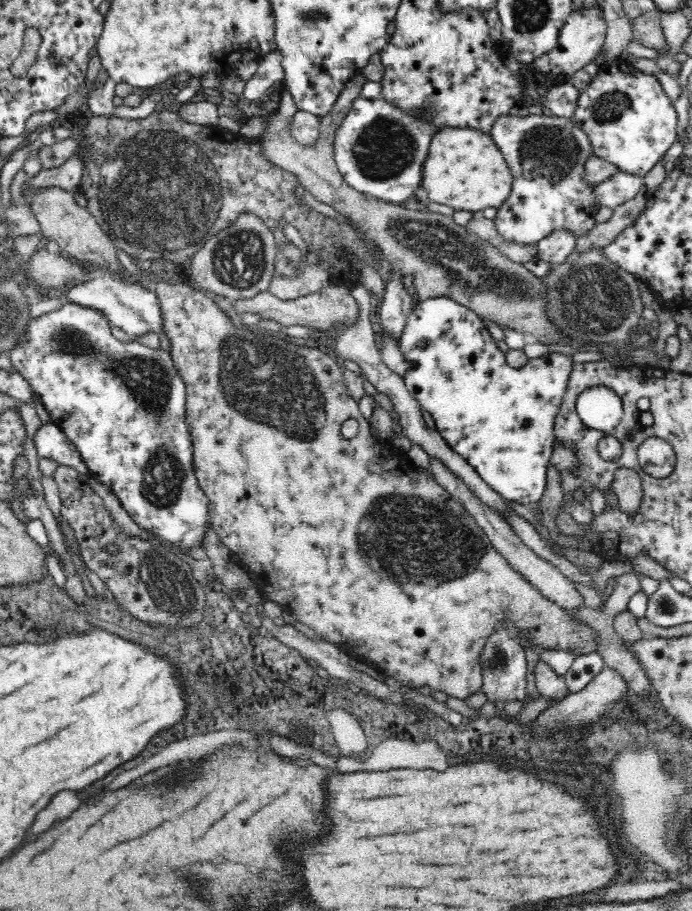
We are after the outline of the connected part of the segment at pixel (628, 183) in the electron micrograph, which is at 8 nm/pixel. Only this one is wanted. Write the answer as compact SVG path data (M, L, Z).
M618 171L595 185L591 195L598 209L614 209L632 200L642 186L644 186L643 177Z

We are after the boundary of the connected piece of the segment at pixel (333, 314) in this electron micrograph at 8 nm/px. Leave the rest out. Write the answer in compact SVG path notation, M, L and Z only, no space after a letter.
M329 286L328 289L319 291L314 295L308 295L296 300L280 300L272 296L270 292L259 294L248 300L236 300L235 308L239 312L256 312L261 318L277 320L280 324L287 327L290 325L302 325L316 330L326 330L333 322L344 321L346 326L353 325L360 314L360 304L354 300L351 290L343 286Z

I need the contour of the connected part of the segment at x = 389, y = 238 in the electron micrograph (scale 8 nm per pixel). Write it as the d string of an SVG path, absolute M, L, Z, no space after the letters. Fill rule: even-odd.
M357 75L346 84L331 109L321 118L321 131L313 146L302 146L291 136L288 118L292 110L296 110L296 101L290 91L283 89L275 105L277 112L266 116L271 121L271 129L257 138L262 141L264 155L280 168L298 175L301 186L311 192L310 199L332 205L338 214L346 216L360 230L366 241L377 244L385 255L385 269L400 268L403 275L413 274L421 302L446 296L470 307L480 318L498 323L500 328L508 325L517 332L528 332L544 344L572 344L564 341L545 317L541 299L546 292L544 281L535 278L524 265L514 264L490 245L480 243L450 216L378 199L366 200L363 193L345 182L333 155L334 135L364 83Z

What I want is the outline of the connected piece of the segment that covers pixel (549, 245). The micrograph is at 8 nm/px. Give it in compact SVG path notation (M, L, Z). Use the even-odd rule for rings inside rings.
M559 228L537 243L539 259L549 264L562 264L577 250L579 234L572 229Z

